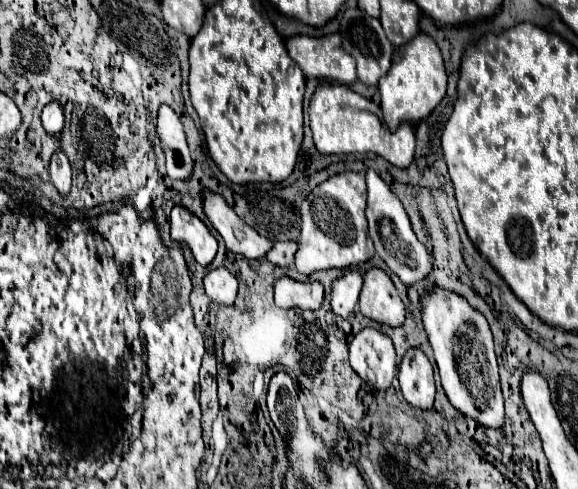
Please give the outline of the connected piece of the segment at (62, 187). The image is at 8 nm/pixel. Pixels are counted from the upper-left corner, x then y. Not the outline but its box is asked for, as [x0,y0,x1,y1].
[50,150,72,194]

